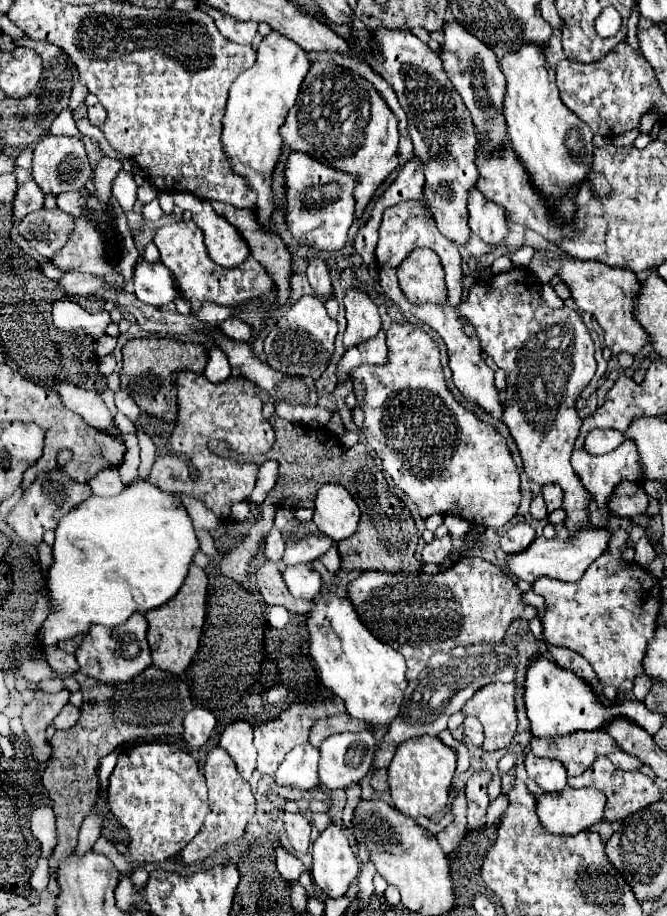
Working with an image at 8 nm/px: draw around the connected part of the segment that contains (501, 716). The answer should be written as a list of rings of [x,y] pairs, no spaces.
[[[494,682],[484,686],[480,692],[474,694],[472,700],[466,702],[462,712],[466,716],[476,716],[484,726],[486,742],[482,744],[482,748],[486,752],[502,750],[510,746],[514,738],[518,728],[514,696],[516,696],[514,682],[510,684]]]

